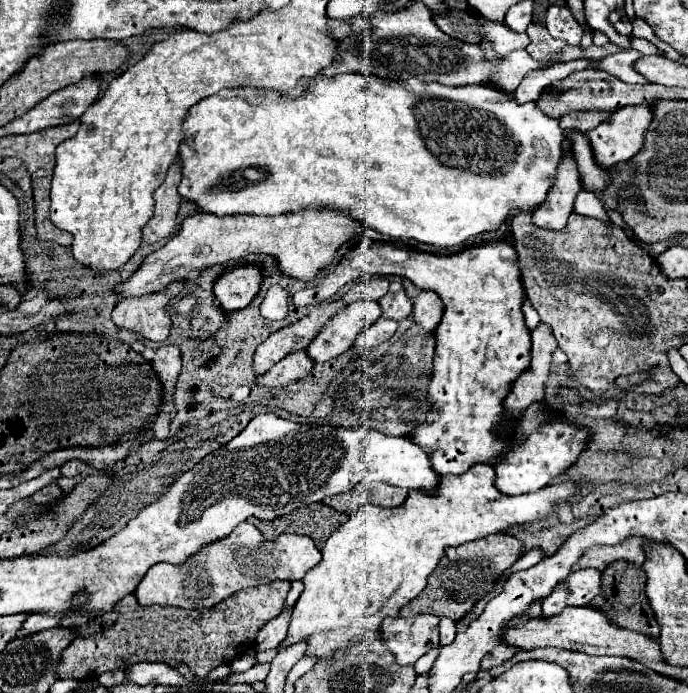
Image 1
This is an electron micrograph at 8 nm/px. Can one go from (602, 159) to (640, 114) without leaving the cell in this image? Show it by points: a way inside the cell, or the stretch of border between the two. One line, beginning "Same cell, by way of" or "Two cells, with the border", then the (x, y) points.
Same cell, by way of (605, 154)

